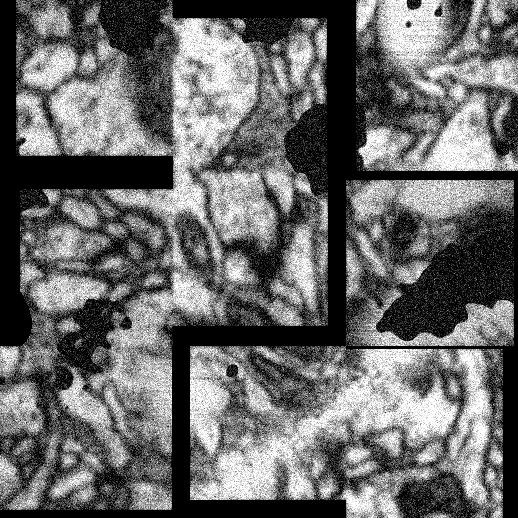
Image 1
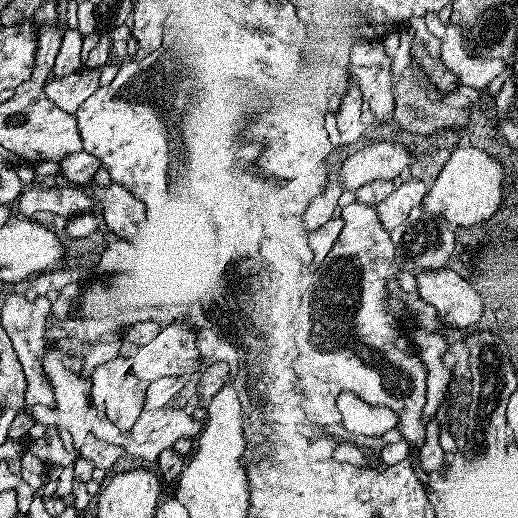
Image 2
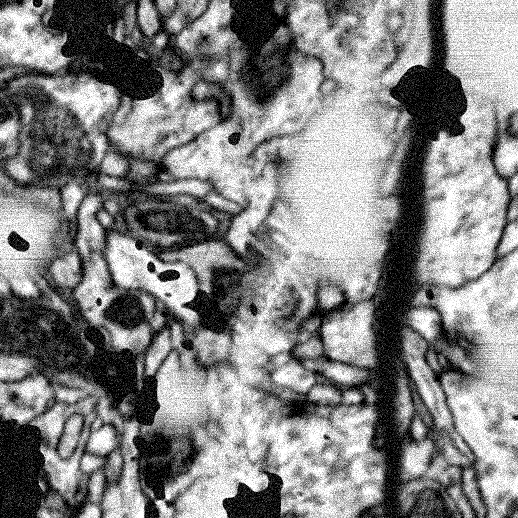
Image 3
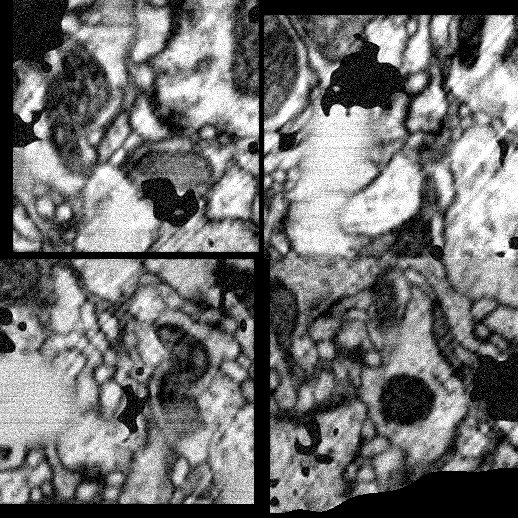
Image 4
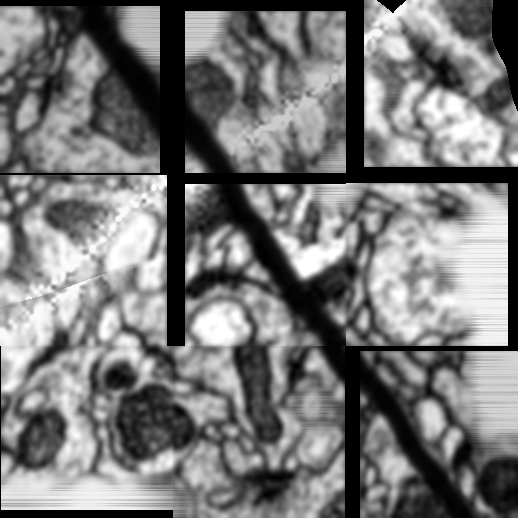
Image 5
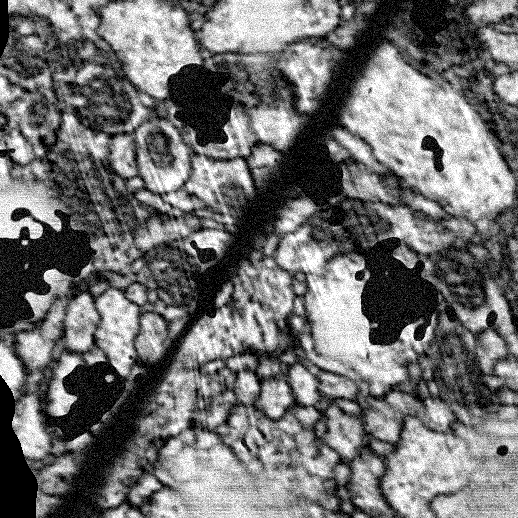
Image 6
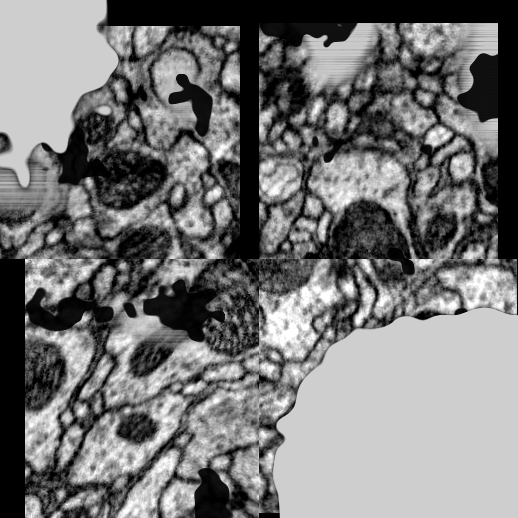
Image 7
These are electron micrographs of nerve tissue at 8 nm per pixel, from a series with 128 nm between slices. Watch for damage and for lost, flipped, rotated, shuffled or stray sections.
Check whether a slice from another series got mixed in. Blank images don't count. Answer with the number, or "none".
6

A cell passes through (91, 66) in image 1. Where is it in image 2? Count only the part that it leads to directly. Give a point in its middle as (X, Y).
(108, 75)

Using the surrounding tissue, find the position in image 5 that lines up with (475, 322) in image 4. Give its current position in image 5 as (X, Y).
(449, 357)

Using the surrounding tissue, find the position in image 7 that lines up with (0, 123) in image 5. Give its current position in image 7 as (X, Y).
(89, 324)

